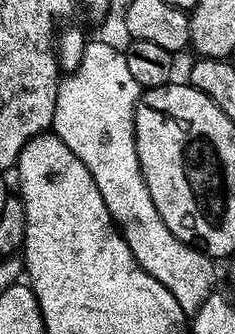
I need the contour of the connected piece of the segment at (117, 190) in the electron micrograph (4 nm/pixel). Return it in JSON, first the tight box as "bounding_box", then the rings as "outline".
{"bounding_box":[51,39,215,314],"outline":[[[90,39],[85,45],[83,62],[71,74],[60,77],[55,98],[55,118],[51,131],[58,136],[79,157],[79,162],[91,170],[91,178],[95,178],[95,186],[99,186],[99,194],[103,194],[103,202],[107,202],[107,210],[113,223],[127,242],[131,254],[139,262],[155,282],[163,282],[171,294],[175,294],[175,302],[186,312],[192,314],[203,306],[209,295],[215,292],[213,286],[214,261],[187,242],[175,238],[171,230],[167,230],[167,222],[159,218],[159,210],[155,210],[155,202],[151,202],[151,190],[147,190],[147,182],[143,178],[143,170],[139,162],[139,154],[135,146],[135,110],[141,101],[143,89],[135,78],[131,78],[131,70],[127,66],[127,58],[120,47],[108,44],[105,40]]]}

